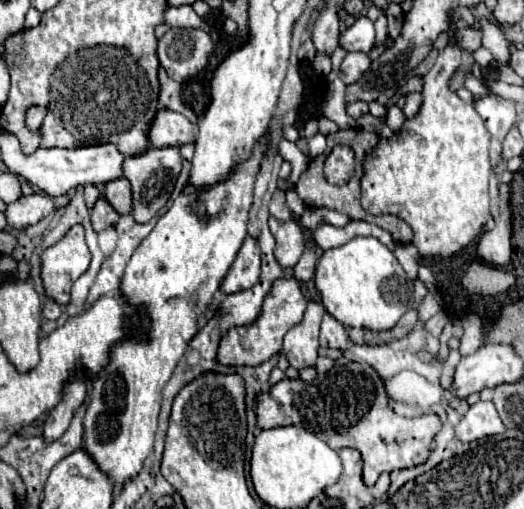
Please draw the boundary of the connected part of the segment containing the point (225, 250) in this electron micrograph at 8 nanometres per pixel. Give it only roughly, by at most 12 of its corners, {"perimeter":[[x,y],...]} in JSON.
{"perimeter":[[268,147],[202,197],[186,187],[120,293],[146,343],[92,381],[84,449],[116,493],[140,473],[162,387],[248,225]]}

